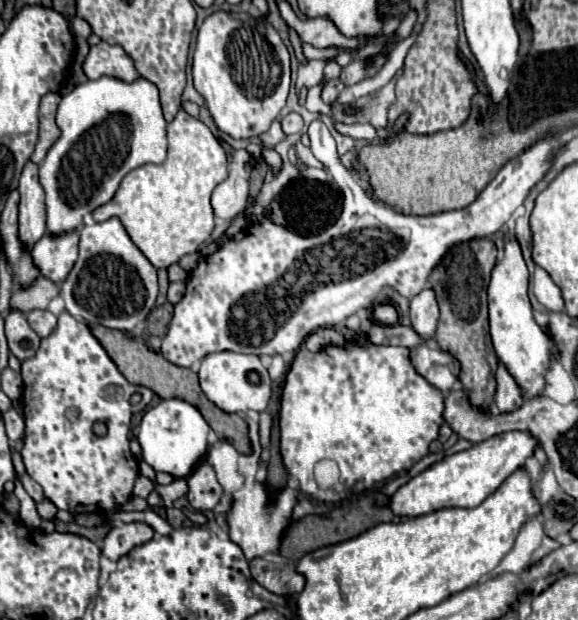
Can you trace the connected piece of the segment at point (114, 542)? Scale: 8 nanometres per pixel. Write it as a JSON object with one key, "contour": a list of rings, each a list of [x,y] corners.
{"contour":[[[124,523],[120,527],[112,527],[104,539],[102,555],[112,561],[118,561],[130,549],[150,541],[152,535],[154,535],[154,531],[146,523]]]}

